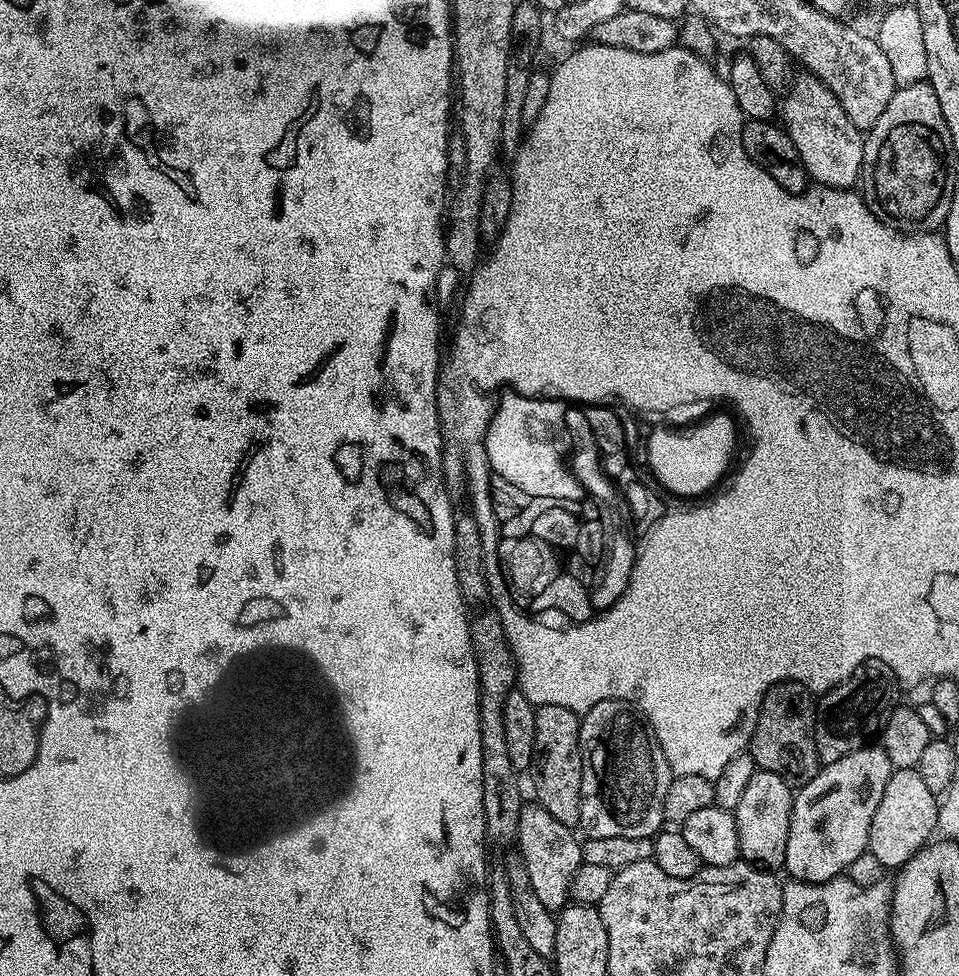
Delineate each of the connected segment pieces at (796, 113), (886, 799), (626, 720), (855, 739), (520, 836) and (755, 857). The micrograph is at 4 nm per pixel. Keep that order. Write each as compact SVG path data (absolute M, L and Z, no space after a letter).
M800 75L789 83L783 97L782 127L790 134L794 146L798 146L798 154L802 154L808 175L817 185L851 189L855 185L852 183L855 180L857 183L862 176L865 133L846 118L846 110L842 110L838 98L834 98L831 90L817 76Z
M915 768L895 769L886 782L886 790L882 790L878 810L874 810L874 822L870 822L867 851L872 859L881 869L903 868L912 855L933 839L939 809L937 793L929 790L926 782L922 782L922 774L918 774Z
M603 700L580 721L582 750L582 814L579 827L587 838L652 838L665 823L664 803L673 775L643 715L625 700Z
M867 660L859 664L854 674L847 676L837 688L831 688L819 697L816 706L816 753L820 755L821 765L838 762L838 758L865 747L871 736L872 739L879 737L884 731L884 723L890 718L893 708L897 707L896 688L896 675L885 660Z
M538 802L525 803L520 809L515 843L524 860L526 874L530 874L530 886L534 886L542 906L546 906L546 910L554 914L569 903L572 880L582 863L581 841L576 840L576 834L573 829L562 826L562 822L553 818L550 810L546 810Z
M757 770L746 785L742 799L734 810L738 826L738 846L741 857L749 864L765 870L780 870L786 858L786 838L790 834L794 788L778 774Z

